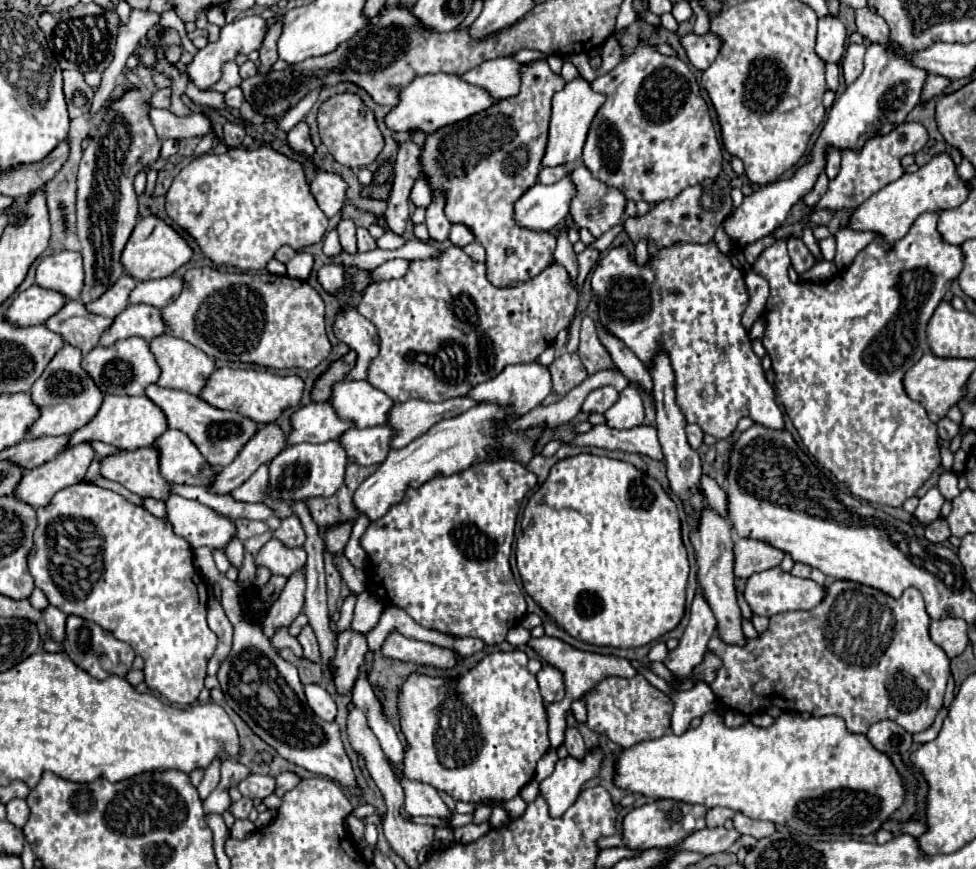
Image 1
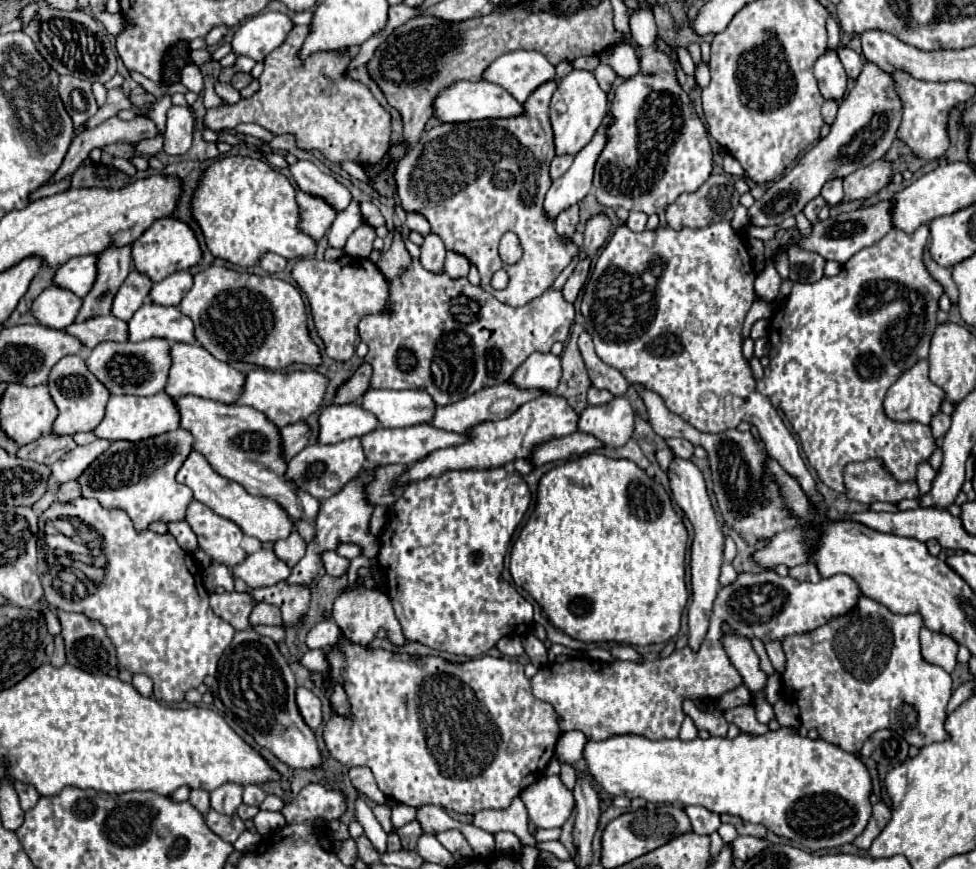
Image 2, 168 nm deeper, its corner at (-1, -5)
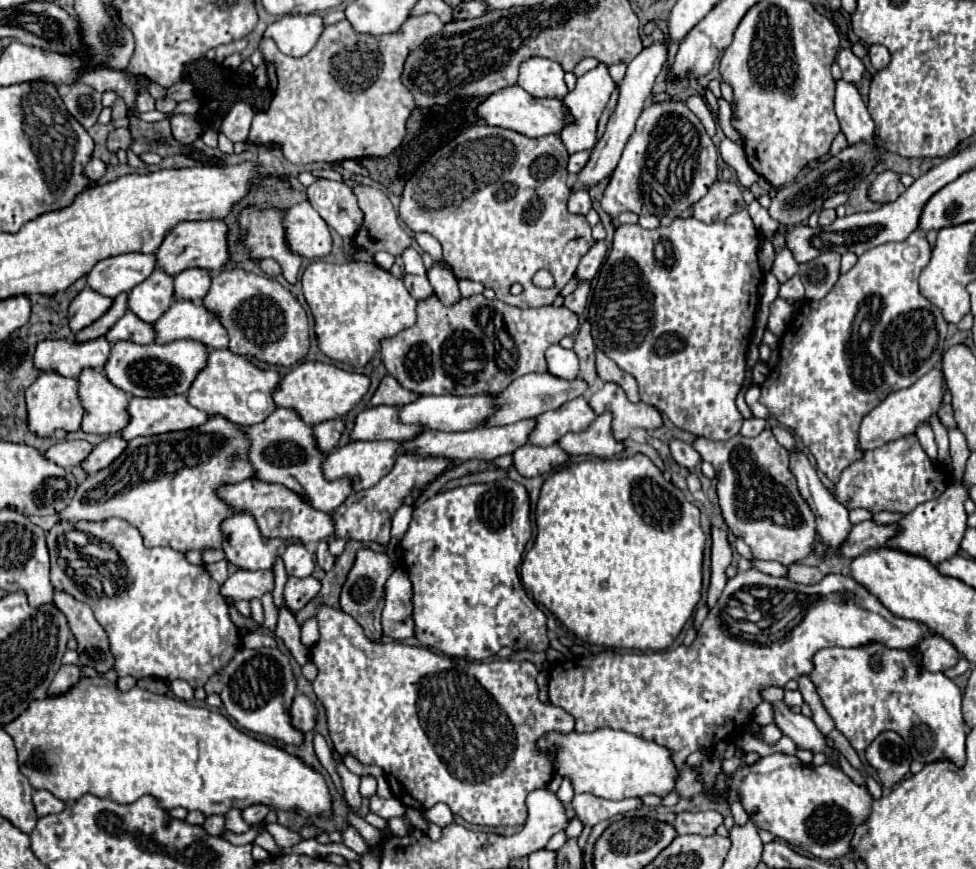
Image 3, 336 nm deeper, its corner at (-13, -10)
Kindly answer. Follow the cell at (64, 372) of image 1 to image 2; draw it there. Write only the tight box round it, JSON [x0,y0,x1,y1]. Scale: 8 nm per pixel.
[47,355,111,435]

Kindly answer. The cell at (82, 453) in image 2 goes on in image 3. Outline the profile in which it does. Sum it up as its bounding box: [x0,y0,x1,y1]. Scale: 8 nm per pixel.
[81,434,127,474]

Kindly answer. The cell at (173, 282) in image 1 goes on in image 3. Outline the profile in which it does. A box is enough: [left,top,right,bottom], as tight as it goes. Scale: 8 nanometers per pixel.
[175,268,211,302]

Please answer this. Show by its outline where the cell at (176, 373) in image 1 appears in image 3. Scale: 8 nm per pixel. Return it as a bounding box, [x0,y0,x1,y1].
[187,350,281,426]

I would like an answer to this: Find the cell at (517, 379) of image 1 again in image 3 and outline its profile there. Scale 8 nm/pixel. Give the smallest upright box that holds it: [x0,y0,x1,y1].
[545,346,579,380]

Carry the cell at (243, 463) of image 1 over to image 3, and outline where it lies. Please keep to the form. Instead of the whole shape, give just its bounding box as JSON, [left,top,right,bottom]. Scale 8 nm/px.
[313,418,345,452]

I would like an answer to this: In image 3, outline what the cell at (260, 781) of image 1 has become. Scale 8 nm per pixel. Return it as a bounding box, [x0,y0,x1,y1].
[243,804,269,826]

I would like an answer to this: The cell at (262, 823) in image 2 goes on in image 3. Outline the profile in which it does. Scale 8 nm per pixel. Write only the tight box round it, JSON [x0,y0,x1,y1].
[221,828,259,844]

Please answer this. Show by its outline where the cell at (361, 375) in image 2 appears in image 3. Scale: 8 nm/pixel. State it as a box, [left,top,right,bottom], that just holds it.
[369,376,419,406]

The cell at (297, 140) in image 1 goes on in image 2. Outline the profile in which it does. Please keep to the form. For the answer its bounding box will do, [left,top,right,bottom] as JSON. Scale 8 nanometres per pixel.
[289,161,351,211]

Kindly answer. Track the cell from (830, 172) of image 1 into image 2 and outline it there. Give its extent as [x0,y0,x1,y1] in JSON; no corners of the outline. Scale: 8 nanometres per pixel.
[821,177,843,205]

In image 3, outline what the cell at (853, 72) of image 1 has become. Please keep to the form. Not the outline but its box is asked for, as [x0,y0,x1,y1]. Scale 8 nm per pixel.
[839,50,865,82]

